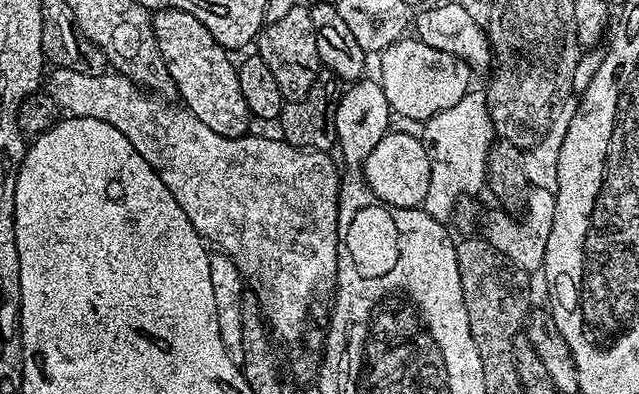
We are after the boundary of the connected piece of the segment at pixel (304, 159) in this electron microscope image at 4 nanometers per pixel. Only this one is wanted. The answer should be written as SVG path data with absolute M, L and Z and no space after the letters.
M55 67L50 70L45 89L64 114L101 119L101 123L117 127L117 131L121 131L121 135L125 135L125 139L137 147L145 163L157 171L161 183L165 183L177 203L181 203L181 211L189 215L189 223L193 223L204 242L212 246L215 244L233 259L244 278L256 277L271 292L271 309L269 305L265 313L270 328L287 341L295 341L302 335L311 300L315 297L315 288L326 273L327 276L334 274L335 260L339 254L341 172L330 152L298 149L286 141L274 142L252 135L217 135L217 131L209 131L209 127L205 127L205 123L201 123L201 119L193 114L170 109L163 102L166 100L155 95L148 96L134 81L114 71L85 75L81 71Z

